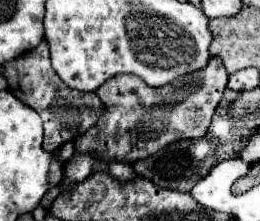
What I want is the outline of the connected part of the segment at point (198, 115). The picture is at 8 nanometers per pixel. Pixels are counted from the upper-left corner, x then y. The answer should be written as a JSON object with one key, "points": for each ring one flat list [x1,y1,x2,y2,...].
{"points":[[211,58,205,70,179,78,163,88,151,88,141,78,131,74,119,74,105,82,97,94,105,104,99,114,99,122,89,128,81,138,75,138,73,146,79,154,95,154,103,162,137,162,153,156,163,146,183,140,205,136,213,112,219,106,227,88,227,70,219,58]]}

